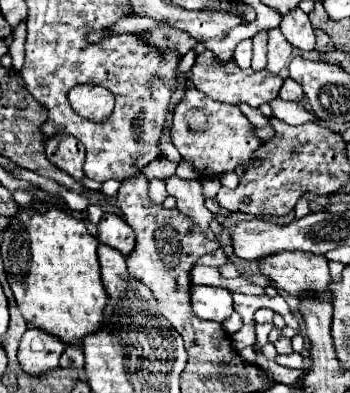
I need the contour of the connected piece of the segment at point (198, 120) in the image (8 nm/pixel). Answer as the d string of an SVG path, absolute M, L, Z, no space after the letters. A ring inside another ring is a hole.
M188 88L180 104L174 108L170 136L182 158L190 162L202 178L216 178L220 174L236 172L238 166L246 170L256 148L264 144L264 140L254 134L254 126L236 104L216 102L196 88Z

